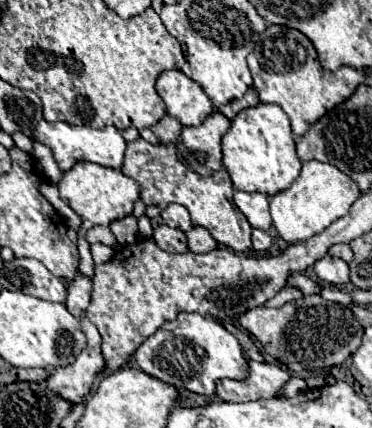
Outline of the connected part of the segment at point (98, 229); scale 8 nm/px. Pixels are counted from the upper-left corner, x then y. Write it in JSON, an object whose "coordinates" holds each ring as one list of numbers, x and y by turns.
{"coordinates":[[94,226,94,228,90,228,88,234,86,234,86,240,90,244,94,244,94,242,102,242,106,246,114,246,116,244,116,238,114,238,114,234,110,232,108,226]]}

